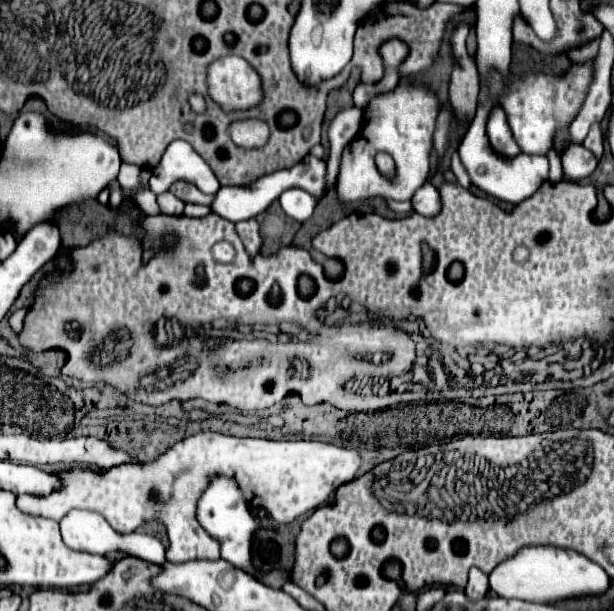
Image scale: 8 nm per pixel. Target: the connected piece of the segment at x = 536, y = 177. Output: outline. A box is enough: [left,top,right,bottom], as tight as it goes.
[458,127,548,203]

